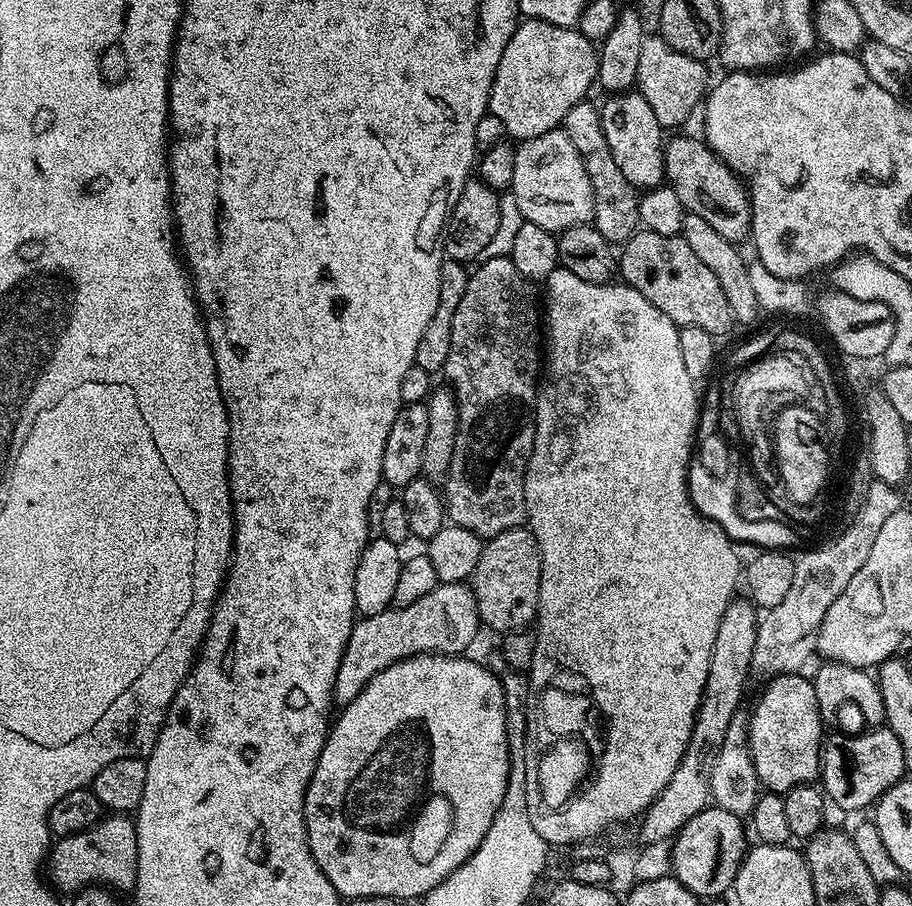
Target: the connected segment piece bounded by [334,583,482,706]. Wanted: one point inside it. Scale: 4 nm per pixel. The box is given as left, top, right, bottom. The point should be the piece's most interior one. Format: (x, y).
(445, 622)

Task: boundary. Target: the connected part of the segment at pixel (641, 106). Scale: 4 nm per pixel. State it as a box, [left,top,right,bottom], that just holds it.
[600,90,666,190]

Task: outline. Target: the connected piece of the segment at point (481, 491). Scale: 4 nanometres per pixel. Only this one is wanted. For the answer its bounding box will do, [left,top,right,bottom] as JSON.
[442,256,542,538]

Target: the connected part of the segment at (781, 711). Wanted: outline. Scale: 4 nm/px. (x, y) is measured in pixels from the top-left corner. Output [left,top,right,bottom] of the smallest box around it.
[748,674,826,794]

